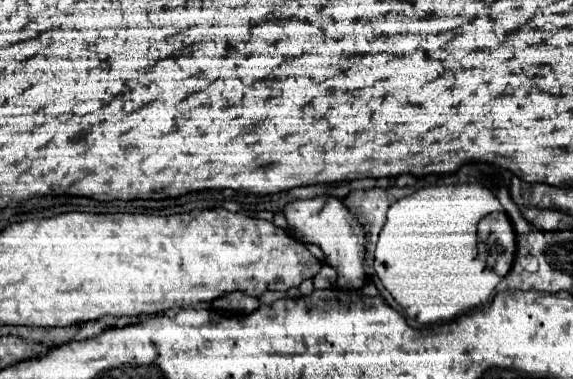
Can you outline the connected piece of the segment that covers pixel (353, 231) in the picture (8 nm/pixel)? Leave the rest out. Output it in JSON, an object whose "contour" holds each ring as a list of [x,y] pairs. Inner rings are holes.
{"contour":[[[313,197],[313,199],[297,199],[287,203],[285,207],[287,227],[289,231],[303,243],[315,243],[325,253],[325,263],[337,269],[337,285],[339,289],[353,291],[361,289],[367,281],[363,259],[365,259],[365,227],[357,221],[357,217],[345,207],[345,203],[337,197]]]}

